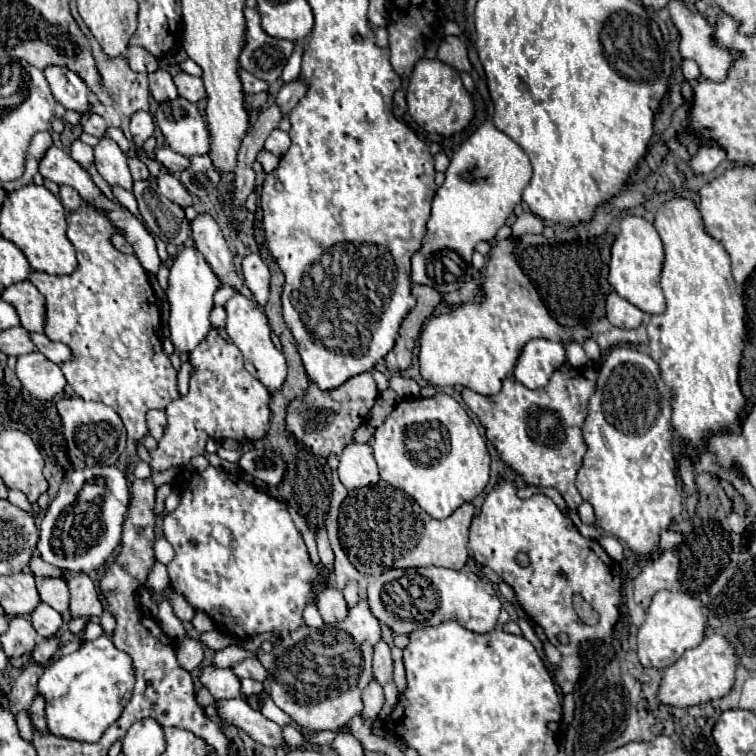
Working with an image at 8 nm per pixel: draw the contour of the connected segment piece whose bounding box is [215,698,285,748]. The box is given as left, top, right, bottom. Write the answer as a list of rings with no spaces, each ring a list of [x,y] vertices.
[[[229,698],[229,700],[217,700],[215,702],[219,716],[243,732],[247,732],[255,742],[263,746],[285,746],[281,738],[281,728],[265,718],[259,710],[253,710],[243,698]]]

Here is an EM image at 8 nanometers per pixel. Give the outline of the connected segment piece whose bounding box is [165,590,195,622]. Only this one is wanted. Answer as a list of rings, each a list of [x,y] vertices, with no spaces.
[[[171,590],[171,592],[165,592],[165,596],[171,600],[173,610],[175,610],[175,614],[177,614],[179,620],[189,622],[195,616],[195,610],[189,606],[189,602],[185,602],[185,598],[181,598],[181,594],[177,594],[175,590]]]

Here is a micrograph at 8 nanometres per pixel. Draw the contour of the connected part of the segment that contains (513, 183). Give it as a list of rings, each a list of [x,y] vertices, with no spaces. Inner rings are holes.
[[[483,122],[463,144],[461,148],[455,152],[455,156],[451,158],[449,168],[445,170],[445,182],[437,188],[433,204],[431,204],[431,218],[427,222],[427,234],[423,238],[423,246],[421,250],[411,258],[411,280],[415,284],[425,284],[425,286],[433,286],[437,288],[441,294],[445,292],[453,292],[457,288],[461,288],[467,280],[471,280],[471,256],[475,252],[475,246],[483,240],[493,240],[493,236],[497,234],[497,230],[507,222],[509,214],[515,210],[515,206],[519,206],[523,202],[521,194],[525,190],[525,186],[529,184],[531,178],[531,164],[527,154],[501,130],[497,130],[493,126],[493,122]],[[443,250],[451,250],[457,252],[463,260],[461,272],[455,274],[455,282],[445,282],[441,278],[441,282],[437,282],[435,276],[429,276],[427,272],[427,264],[431,260],[433,254],[443,252]]]

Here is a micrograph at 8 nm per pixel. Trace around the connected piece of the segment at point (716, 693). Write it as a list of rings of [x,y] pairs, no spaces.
[[[723,634],[705,636],[699,646],[687,650],[673,666],[663,670],[659,700],[669,706],[693,706],[723,698],[735,682],[737,664],[739,658],[735,654],[735,646]]]

